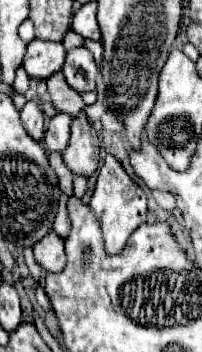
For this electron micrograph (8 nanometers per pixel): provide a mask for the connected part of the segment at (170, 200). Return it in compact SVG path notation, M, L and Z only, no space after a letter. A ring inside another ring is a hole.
M156 189L153 190L153 195L156 201L160 201L160 204L164 205L164 209L169 212L173 212L175 209L176 201L174 196L169 191L160 191Z

